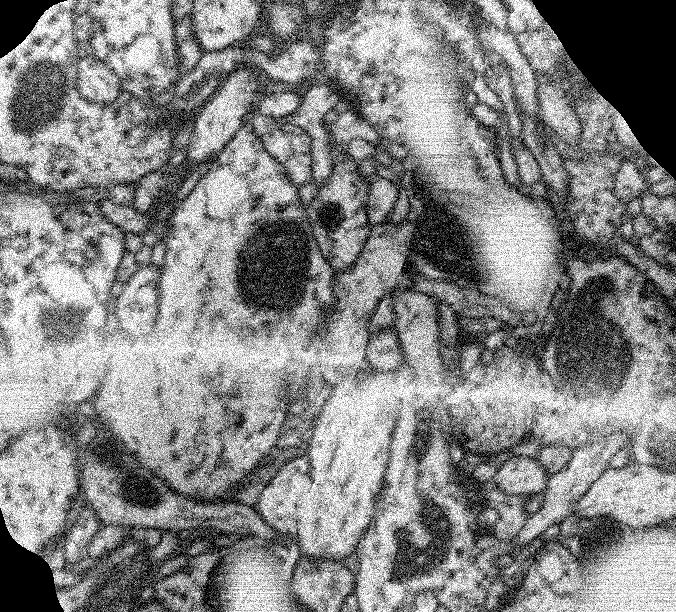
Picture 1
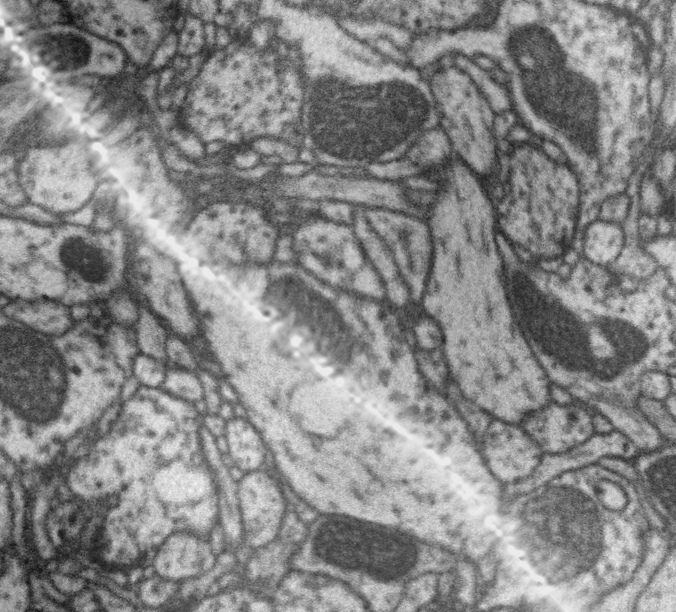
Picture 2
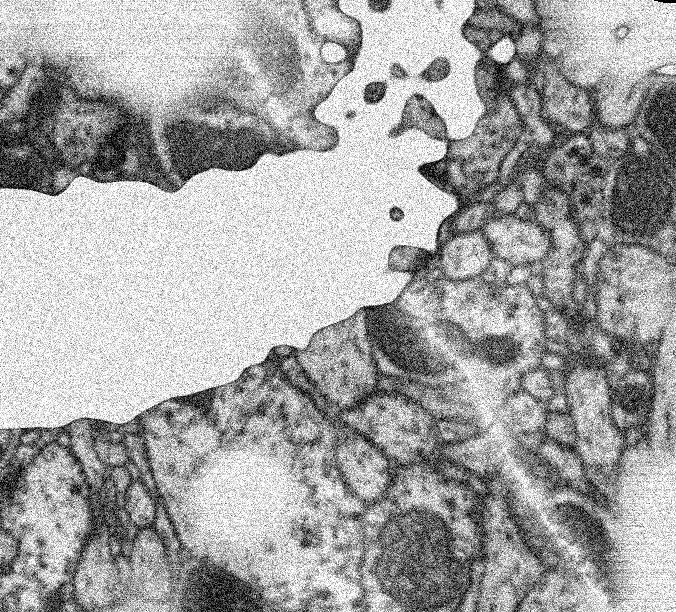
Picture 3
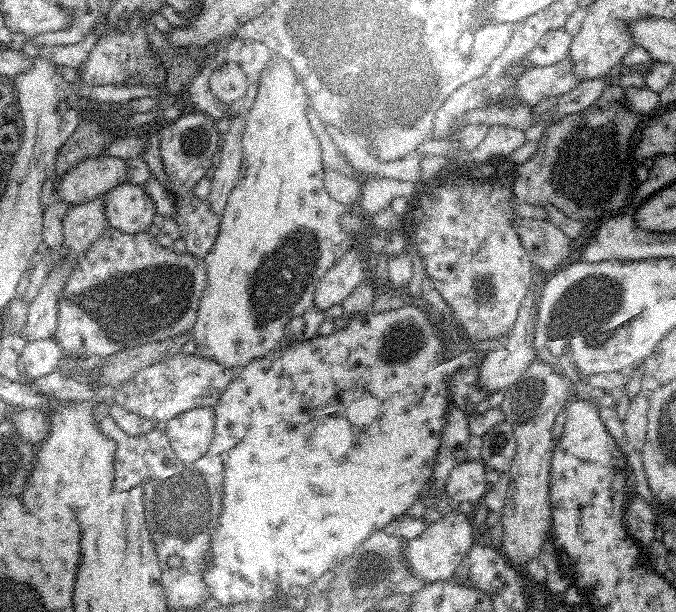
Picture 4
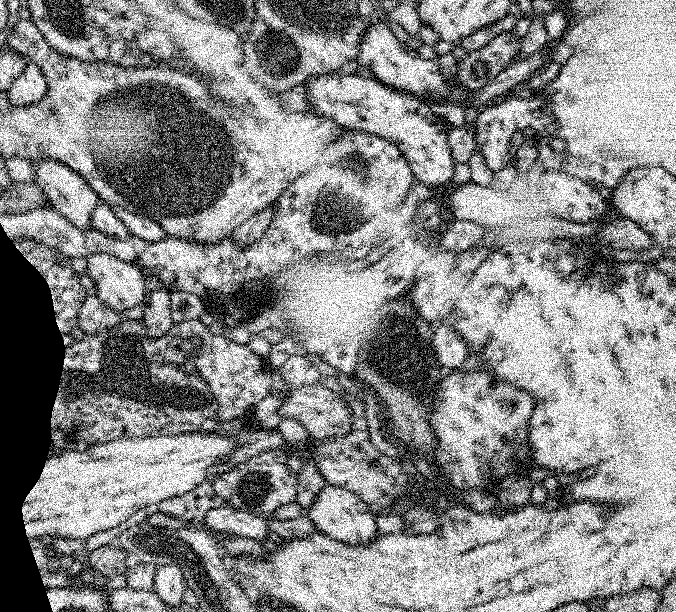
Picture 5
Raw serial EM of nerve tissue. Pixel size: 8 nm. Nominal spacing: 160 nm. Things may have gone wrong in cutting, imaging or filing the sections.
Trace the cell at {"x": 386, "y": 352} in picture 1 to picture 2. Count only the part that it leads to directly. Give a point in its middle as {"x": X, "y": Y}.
{"x": 411, "y": 242}

